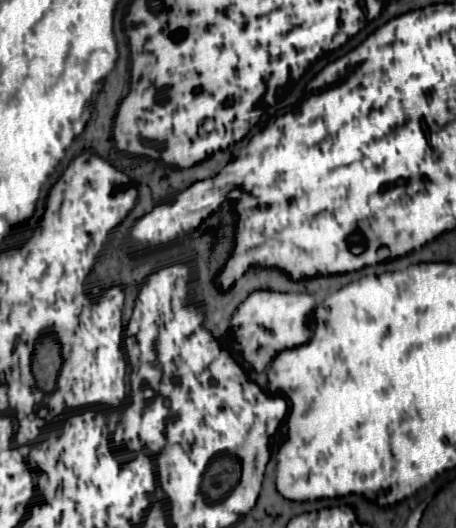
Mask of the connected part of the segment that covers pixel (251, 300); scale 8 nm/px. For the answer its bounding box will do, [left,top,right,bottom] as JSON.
[232,290,314,372]

